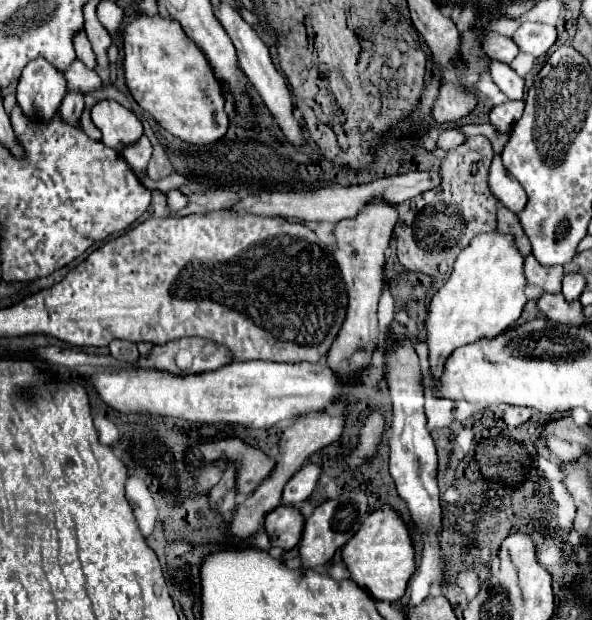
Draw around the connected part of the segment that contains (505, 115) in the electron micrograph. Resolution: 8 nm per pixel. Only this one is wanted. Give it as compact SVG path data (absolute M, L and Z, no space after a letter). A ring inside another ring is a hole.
M522 100L500 104L490 112L490 124L500 132L510 132L514 122L518 118L522 118L522 112L524 112L524 102Z

